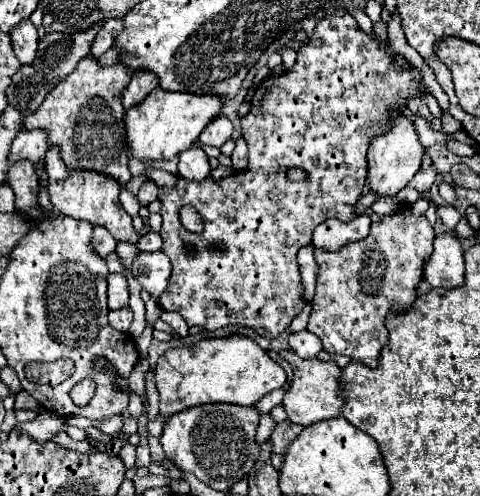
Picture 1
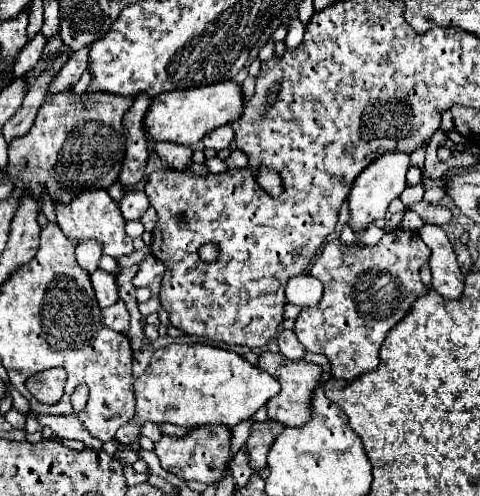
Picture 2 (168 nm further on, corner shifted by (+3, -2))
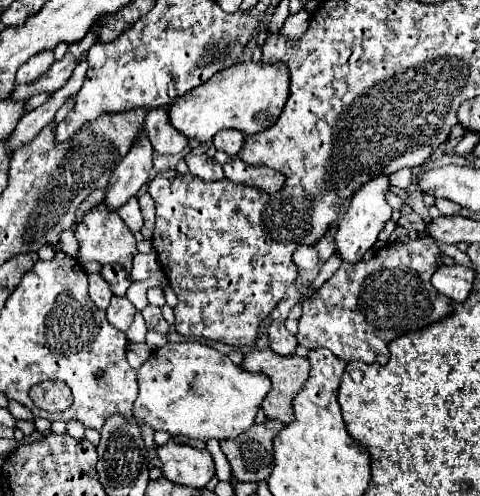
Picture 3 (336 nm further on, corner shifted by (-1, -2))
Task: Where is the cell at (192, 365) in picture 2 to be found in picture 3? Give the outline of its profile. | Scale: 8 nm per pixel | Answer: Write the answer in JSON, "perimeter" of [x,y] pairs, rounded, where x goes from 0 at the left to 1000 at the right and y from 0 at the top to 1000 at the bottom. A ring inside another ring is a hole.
{"perimeter":[[[377,690],[377,694],[344,694],[340,702],[315,710],[310,726],[285,746],[290,798],[277,819],[277,835],[290,855],[310,855],[319,867],[344,867],[360,879],[385,879],[402,887],[469,887],[490,883],[515,871],[531,835],[556,798],[565,774],[548,754],[523,754],[498,738],[490,738],[469,714],[419,694],[419,690]]]}

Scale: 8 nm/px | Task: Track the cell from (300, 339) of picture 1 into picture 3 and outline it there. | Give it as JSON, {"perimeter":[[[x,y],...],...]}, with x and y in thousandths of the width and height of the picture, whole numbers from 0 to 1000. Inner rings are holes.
{"perimeter":[[[565,649],[560,653],[560,702],[585,718],[615,714],[619,681],[594,661],[590,649]]]}

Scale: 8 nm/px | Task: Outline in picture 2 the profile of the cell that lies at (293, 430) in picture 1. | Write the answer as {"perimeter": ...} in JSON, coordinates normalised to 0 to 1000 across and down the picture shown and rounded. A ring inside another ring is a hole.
{"perimeter":[[[569,847],[527,855],[523,879],[510,891],[510,899],[519,907],[519,935],[527,948],[544,948],[556,935],[556,915],[585,871],[590,871],[590,859]]]}

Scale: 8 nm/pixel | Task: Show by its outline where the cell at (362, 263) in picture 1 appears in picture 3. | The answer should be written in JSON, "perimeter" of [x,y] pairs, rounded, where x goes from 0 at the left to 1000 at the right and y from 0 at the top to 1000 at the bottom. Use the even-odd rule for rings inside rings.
{"perimeter":[[[869,480],[844,492],[806,492],[798,496],[794,512],[781,512],[769,528],[748,528],[744,536],[710,536],[677,573],[673,581],[648,601],[631,605],[631,637],[623,645],[623,694],[652,706],[652,702],[685,702],[710,726],[756,726],[765,734],[806,734],[810,730],[810,690],[856,673],[865,665],[890,661],[944,629],[940,605],[915,593],[902,573],[902,548],[923,536],[915,528],[915,496],[898,488],[898,480]]]}

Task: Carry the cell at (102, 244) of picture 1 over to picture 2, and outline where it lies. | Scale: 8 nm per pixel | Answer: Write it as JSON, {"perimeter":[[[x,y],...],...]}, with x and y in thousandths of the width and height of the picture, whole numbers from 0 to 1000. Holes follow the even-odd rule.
{"perimeter":[[[169,484],[156,500],[160,528],[181,540],[181,548],[198,548],[206,540],[206,524],[215,516],[215,492],[202,484]]]}

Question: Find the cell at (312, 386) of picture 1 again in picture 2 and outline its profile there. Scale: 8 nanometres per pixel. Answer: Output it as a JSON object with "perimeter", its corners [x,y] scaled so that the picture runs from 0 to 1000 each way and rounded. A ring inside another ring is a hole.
{"perimeter":[[[548,710],[540,718],[540,734],[535,734],[544,746],[560,750],[565,758],[573,758],[585,774],[585,790],[565,802],[556,810],[556,831],[560,831],[560,843],[590,855],[590,859],[631,859],[648,847],[652,839],[652,790],[656,782],[665,778],[669,770],[669,738],[660,734],[644,734],[635,726],[598,726],[590,714],[569,714],[569,710]]]}

